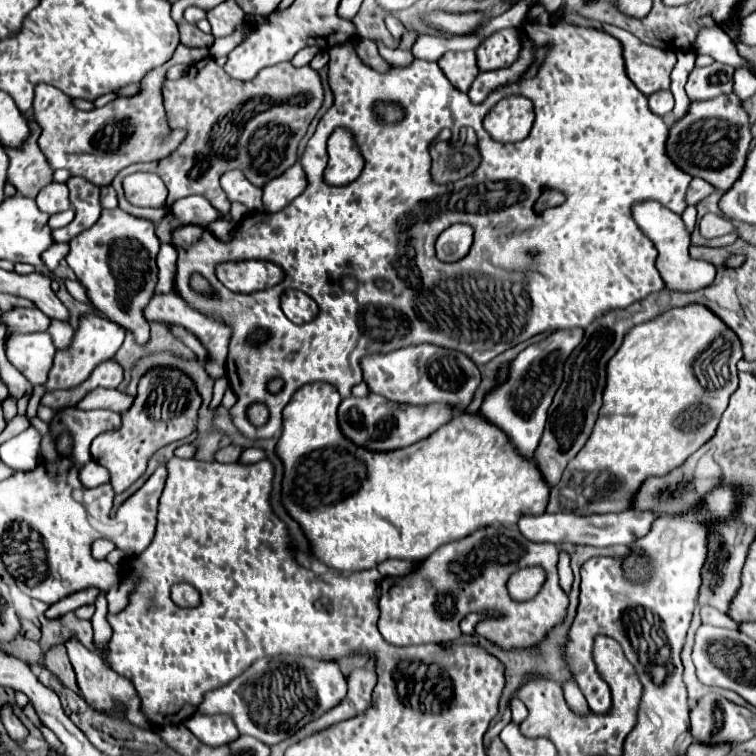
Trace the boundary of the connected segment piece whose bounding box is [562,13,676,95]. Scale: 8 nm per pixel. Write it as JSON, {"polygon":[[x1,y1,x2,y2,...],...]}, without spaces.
{"polygon":[[564,13,562,17,568,19,570,23,582,23,582,25,590,25,590,27,604,29,604,31,608,31,610,35,614,35,616,39,620,39,620,43,624,45,626,73,628,73,628,77,632,79,632,83,634,83,644,95,652,95,652,93,656,93,656,91,670,89,670,71,672,71,674,61,676,61,676,55,674,55,672,51,646,45,646,43,642,43,638,37,634,37,632,33,628,33,628,31,624,31,624,29,618,29,618,27,612,27,612,25,602,25,602,23,596,23,596,21,588,21,588,19,580,17,578,13]]}

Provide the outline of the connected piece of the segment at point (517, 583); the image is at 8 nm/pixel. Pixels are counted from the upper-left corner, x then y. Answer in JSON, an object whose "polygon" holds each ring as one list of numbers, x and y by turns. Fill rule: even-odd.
{"polygon":[[532,565,532,567,518,569,518,573,510,577,508,589,516,601,526,601,542,589,544,581,546,581,546,571,538,565]]}

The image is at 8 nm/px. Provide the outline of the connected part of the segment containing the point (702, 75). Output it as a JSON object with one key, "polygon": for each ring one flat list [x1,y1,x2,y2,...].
{"polygon":[[714,61,708,67,694,67,692,73,688,75,688,83,686,83,686,93,692,101,706,101,706,99,714,99,718,95,728,95,732,93,732,73,734,67,724,65]]}

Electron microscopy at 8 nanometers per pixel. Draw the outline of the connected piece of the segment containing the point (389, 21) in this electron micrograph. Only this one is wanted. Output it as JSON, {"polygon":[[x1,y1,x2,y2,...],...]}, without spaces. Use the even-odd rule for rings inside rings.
{"polygon":[[387,16,385,19,385,24,387,29,395,38,400,39,404,34,404,31,406,31,402,21,394,16]]}

